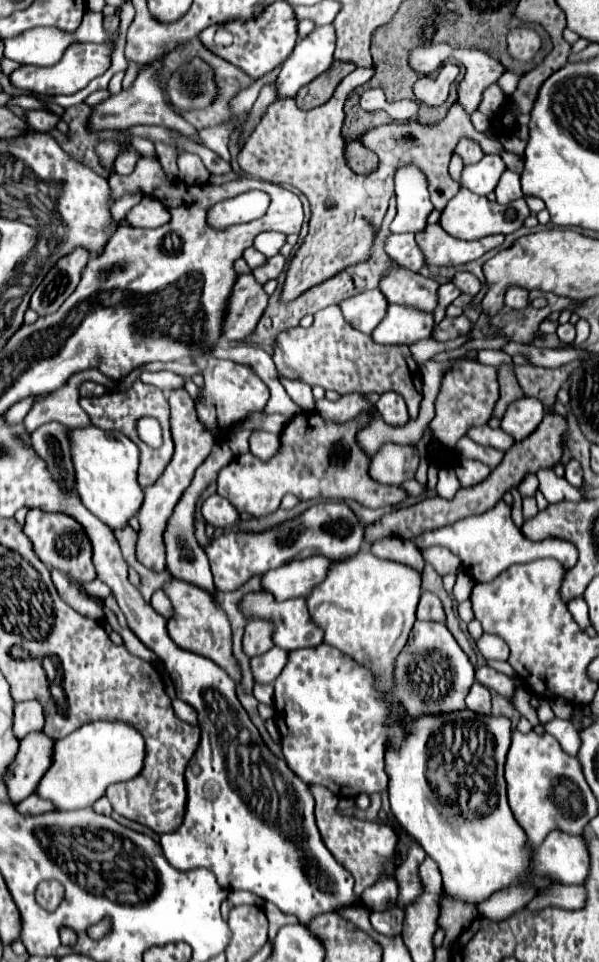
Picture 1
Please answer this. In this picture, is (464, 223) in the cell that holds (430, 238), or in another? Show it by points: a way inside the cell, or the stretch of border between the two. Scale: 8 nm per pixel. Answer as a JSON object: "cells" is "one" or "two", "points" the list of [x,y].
{"cells":"two","points":[[438,224],[449,235],[467,241],[479,240],[496,234],[503,234],[505,236]]}

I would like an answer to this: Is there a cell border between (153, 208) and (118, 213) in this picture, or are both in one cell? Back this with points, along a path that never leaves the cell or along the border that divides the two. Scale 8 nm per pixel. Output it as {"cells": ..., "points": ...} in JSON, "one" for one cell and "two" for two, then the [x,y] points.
{"cells":"two","points":[[126,219],[127,213],[135,205],[138,205],[141,202],[143,195]]}

